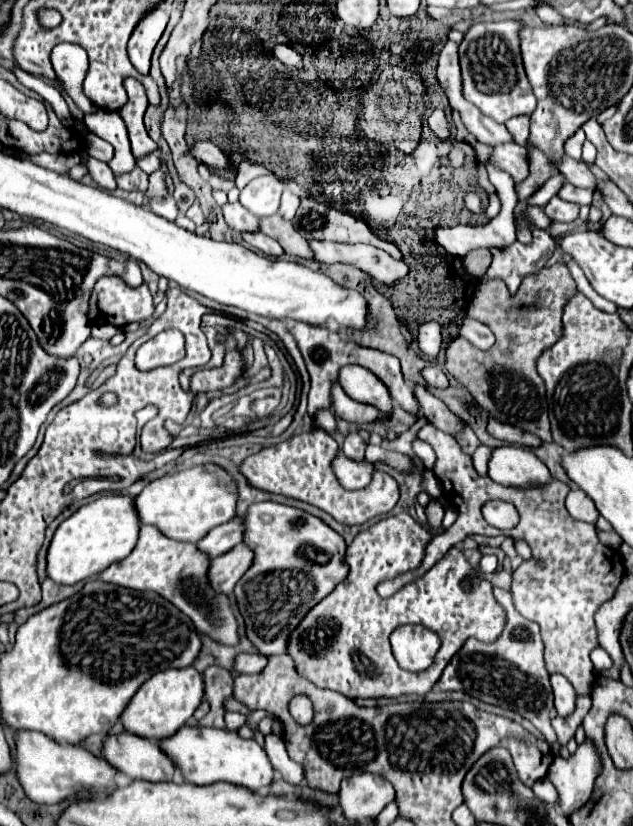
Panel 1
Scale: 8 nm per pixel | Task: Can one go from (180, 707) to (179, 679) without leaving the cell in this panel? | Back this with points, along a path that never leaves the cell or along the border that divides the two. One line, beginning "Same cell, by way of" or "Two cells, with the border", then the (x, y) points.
Same cell, by way of (180, 693)

